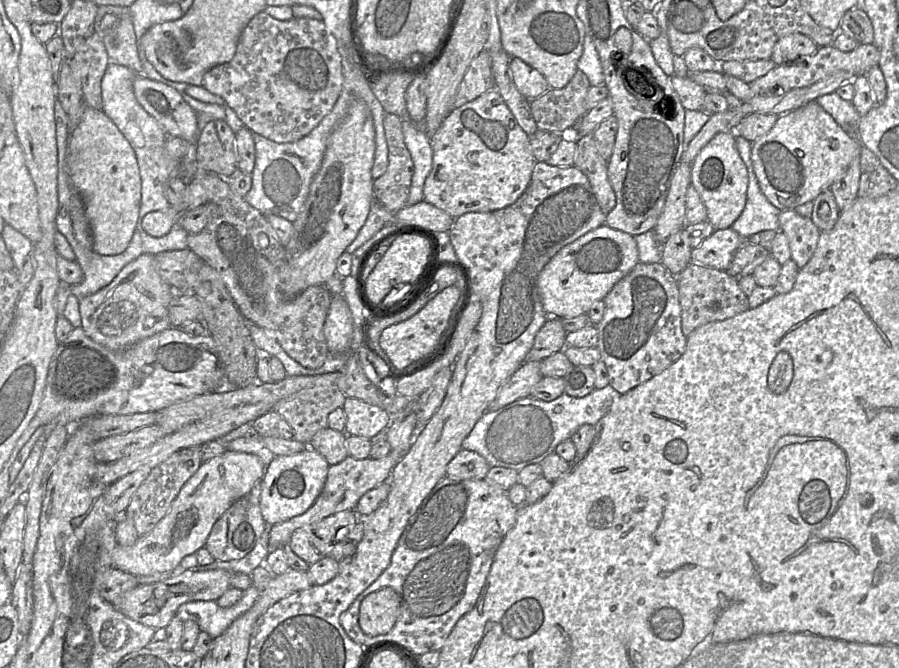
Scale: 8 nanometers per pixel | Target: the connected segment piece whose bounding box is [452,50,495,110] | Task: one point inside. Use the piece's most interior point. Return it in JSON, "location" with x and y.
{"location":[478,78]}

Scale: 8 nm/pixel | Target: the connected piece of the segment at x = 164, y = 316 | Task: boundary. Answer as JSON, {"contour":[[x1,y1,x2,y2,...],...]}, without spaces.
{"contour":[[141,254,122,268,114,280,95,294,80,300,81,327,88,337,112,351,124,350,171,326,169,304,176,291,167,284,155,269,154,255]]}

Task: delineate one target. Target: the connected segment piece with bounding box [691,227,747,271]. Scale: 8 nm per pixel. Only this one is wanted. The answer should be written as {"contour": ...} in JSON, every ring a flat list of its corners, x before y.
{"contour":[[731,227,715,230,699,247,692,249,691,263,726,271,745,239]]}

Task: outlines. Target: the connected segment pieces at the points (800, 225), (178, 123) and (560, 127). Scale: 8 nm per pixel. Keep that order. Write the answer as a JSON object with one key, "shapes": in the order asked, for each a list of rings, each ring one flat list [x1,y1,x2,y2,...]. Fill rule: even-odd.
{"shapes":[[[794,209,780,211,779,224,779,231,788,238,791,259,801,269,812,258,820,231,811,218,802,217]],[[143,75,133,84,135,97,169,136,196,143,199,129,197,114,176,89]],[[578,69,564,88,550,88,538,98,529,100,537,128,561,133,562,140,577,143,578,132,574,126,587,112,586,96,590,87,587,76]]]}

